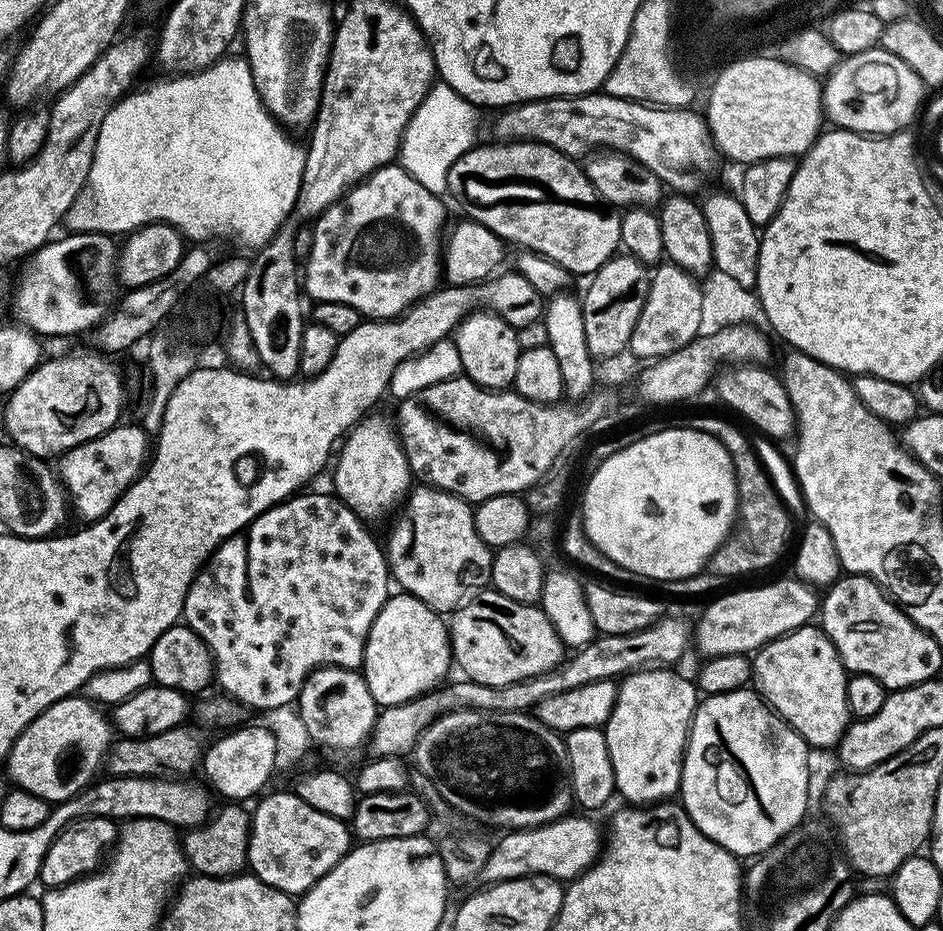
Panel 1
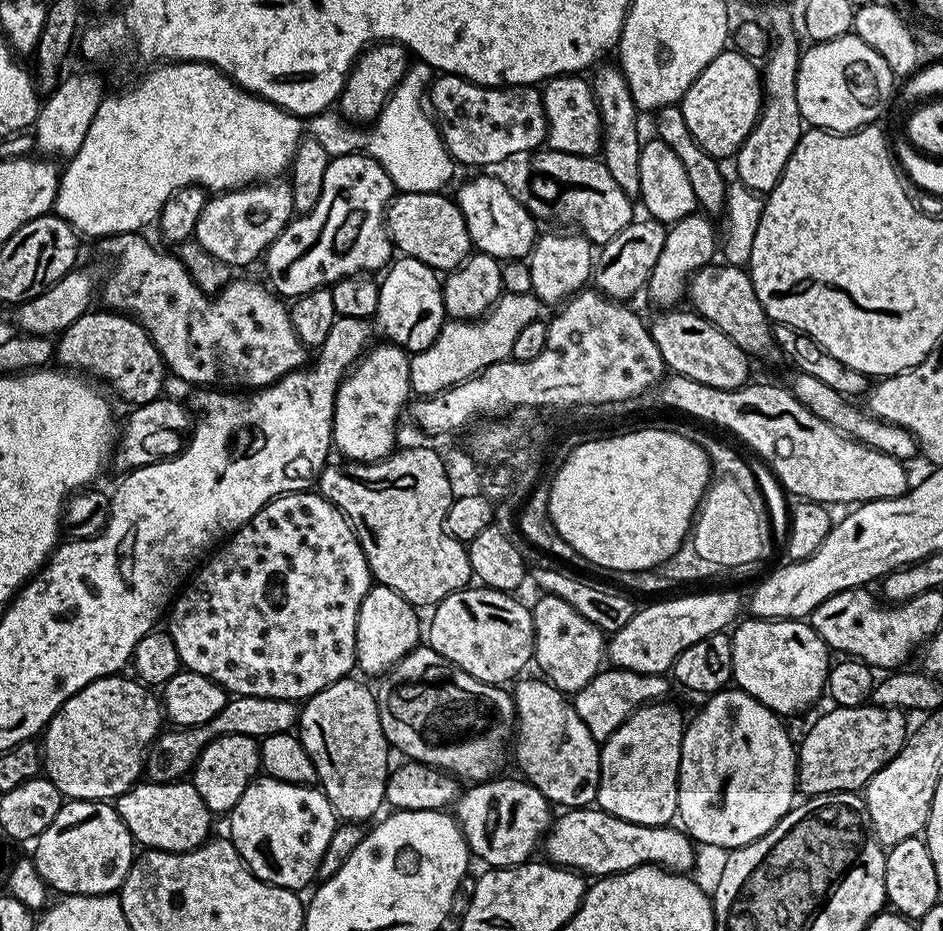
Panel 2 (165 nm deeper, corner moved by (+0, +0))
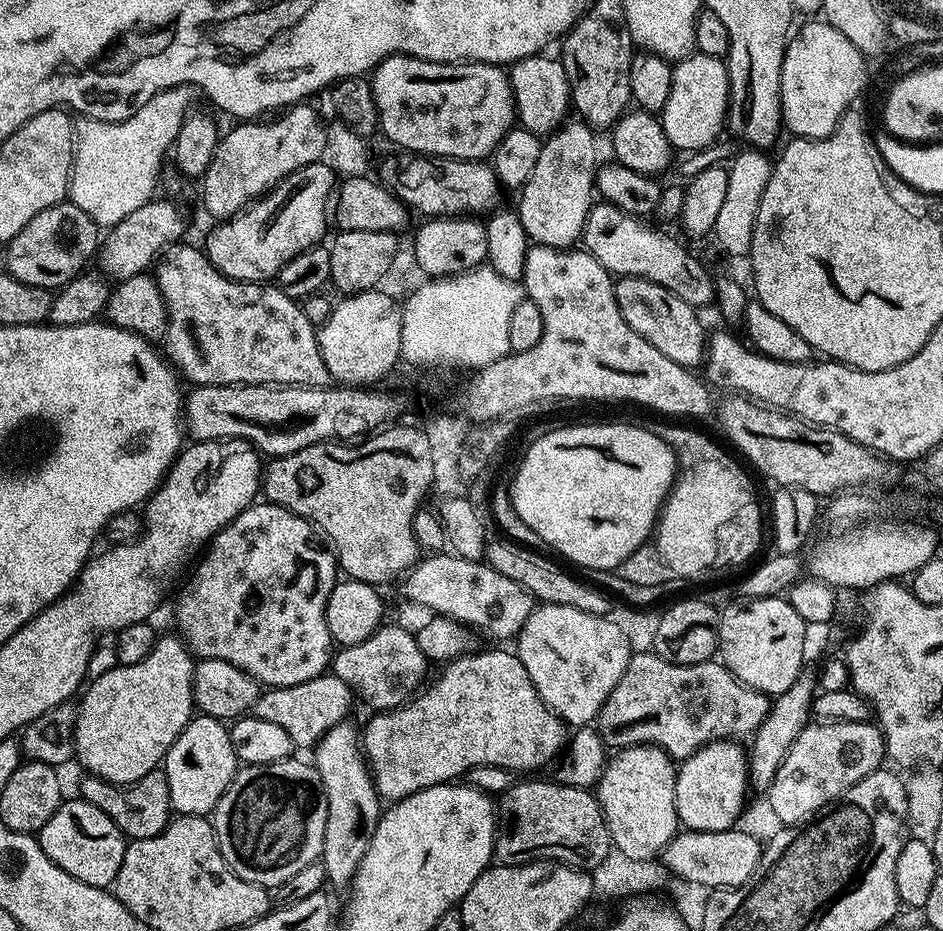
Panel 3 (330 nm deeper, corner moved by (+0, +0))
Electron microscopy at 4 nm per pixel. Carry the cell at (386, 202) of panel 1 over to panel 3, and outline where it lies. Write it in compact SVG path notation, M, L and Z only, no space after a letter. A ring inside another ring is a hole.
M321 162L291 172L243 212L215 225L206 247L209 262L231 280L268 282L279 277L290 258L323 241L328 224L330 228L330 197L337 184L337 174Z

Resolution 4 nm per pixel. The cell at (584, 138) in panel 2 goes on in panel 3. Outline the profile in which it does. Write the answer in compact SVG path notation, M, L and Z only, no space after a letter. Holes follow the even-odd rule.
M549 54L527 56L516 61L510 68L512 93L516 103L516 118L519 127L541 138L547 137L565 123L570 116L572 91L566 78L563 59L556 60Z

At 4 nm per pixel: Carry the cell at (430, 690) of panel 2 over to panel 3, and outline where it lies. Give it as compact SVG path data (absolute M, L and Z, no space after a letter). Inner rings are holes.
M387 624L377 628L366 642L341 647L333 655L330 665L331 675L342 678L342 682L346 682L346 686L350 686L359 699L361 696L372 710L399 708L401 704L407 704L425 683L424 675L430 667L415 635L396 624Z

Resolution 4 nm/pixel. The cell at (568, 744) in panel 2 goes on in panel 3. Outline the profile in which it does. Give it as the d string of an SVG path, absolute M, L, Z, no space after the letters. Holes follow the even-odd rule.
M492 648L489 652L477 650L447 661L443 668L444 672L437 674L436 681L421 687L407 704L377 711L373 715L376 717L364 730L362 728L362 752L376 791L385 801L395 802L423 788L455 781L479 764L493 764L510 768L516 774L528 774L531 768L551 765L563 753L566 725L544 705L538 690L534 690L534 682L530 682L530 674L526 674L526 666L522 666L515 651L503 652L500 648Z

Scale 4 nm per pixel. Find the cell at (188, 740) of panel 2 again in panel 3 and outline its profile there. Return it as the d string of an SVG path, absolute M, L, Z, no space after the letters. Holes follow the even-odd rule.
M325 674L318 678L310 678L310 682L298 682L298 686L268 688L261 691L254 714L258 718L266 718L266 722L282 726L282 730L290 734L297 749L311 749L332 727L349 719L348 711L352 708L352 700L354 701L352 688L346 686L342 678Z

